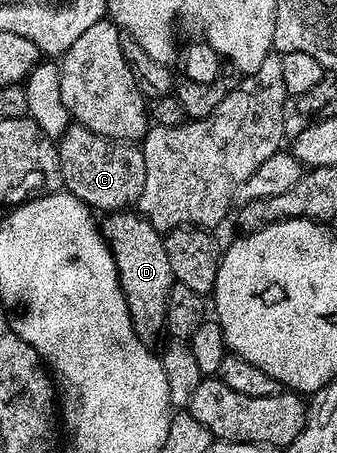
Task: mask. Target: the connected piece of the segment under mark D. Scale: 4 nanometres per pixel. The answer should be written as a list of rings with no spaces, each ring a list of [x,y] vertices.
[[[135,210],[110,213],[102,221],[101,231],[113,254],[121,290],[129,306],[129,318],[137,338],[145,345],[154,345],[154,340],[164,335],[165,306],[169,302],[169,290],[176,283],[169,266],[169,254],[165,254],[163,236],[148,222],[147,217]]]

